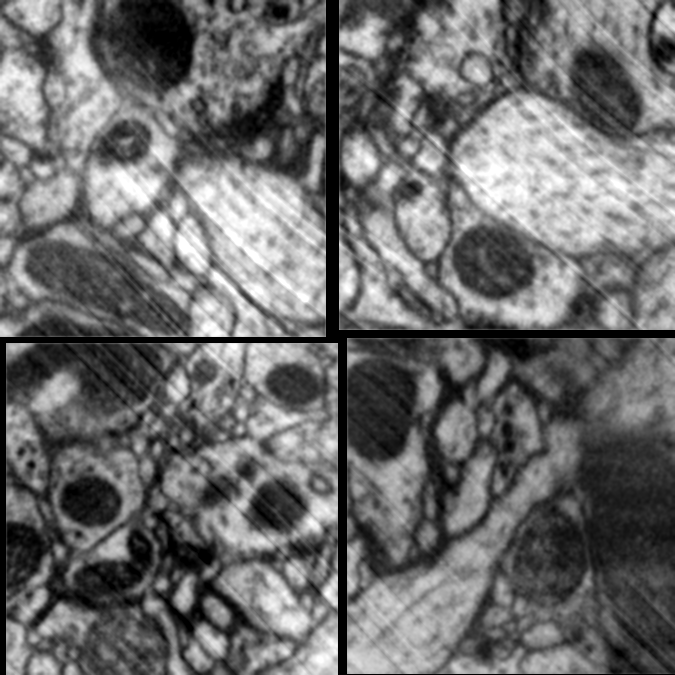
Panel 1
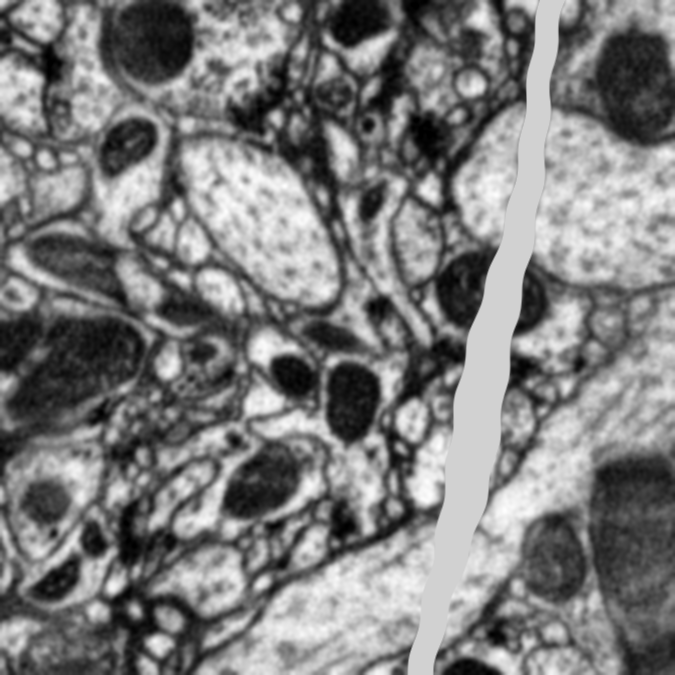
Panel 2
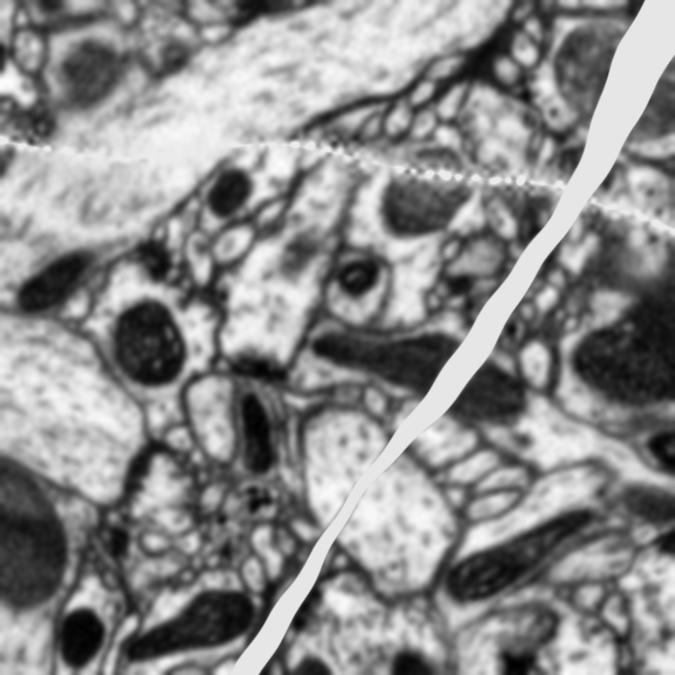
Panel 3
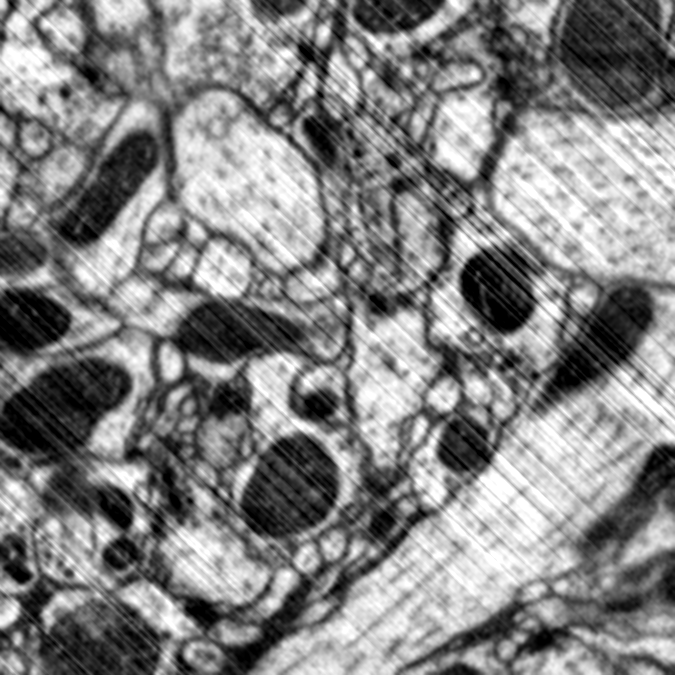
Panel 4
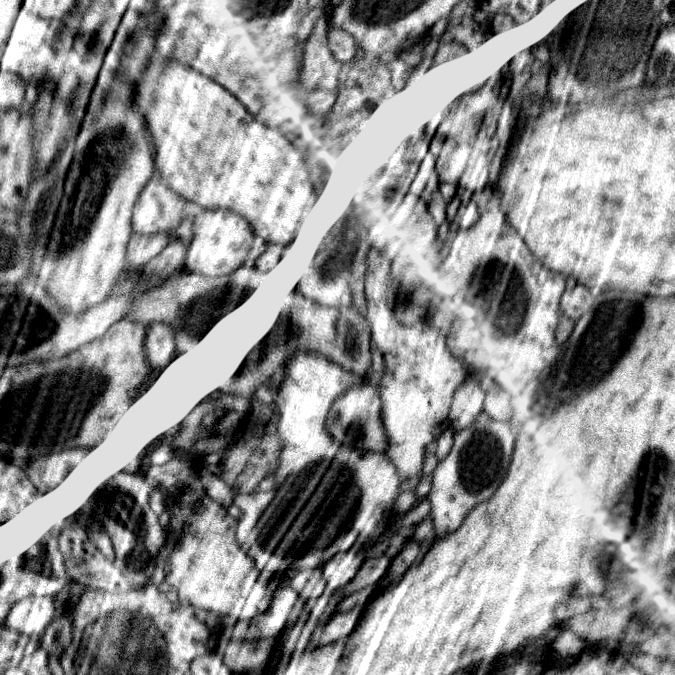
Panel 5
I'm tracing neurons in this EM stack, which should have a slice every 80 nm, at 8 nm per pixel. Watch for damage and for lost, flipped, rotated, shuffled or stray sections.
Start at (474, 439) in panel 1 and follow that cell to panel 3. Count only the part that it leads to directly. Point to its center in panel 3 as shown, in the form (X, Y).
(228, 245)

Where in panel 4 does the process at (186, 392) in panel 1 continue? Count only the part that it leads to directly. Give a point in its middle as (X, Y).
(172, 362)

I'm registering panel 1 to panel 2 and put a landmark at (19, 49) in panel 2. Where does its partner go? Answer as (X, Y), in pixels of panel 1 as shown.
(21, 41)

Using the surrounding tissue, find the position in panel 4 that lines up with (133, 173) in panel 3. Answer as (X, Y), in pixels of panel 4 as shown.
(571, 442)

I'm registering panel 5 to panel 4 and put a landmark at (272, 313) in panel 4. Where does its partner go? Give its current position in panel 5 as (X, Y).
(290, 311)

